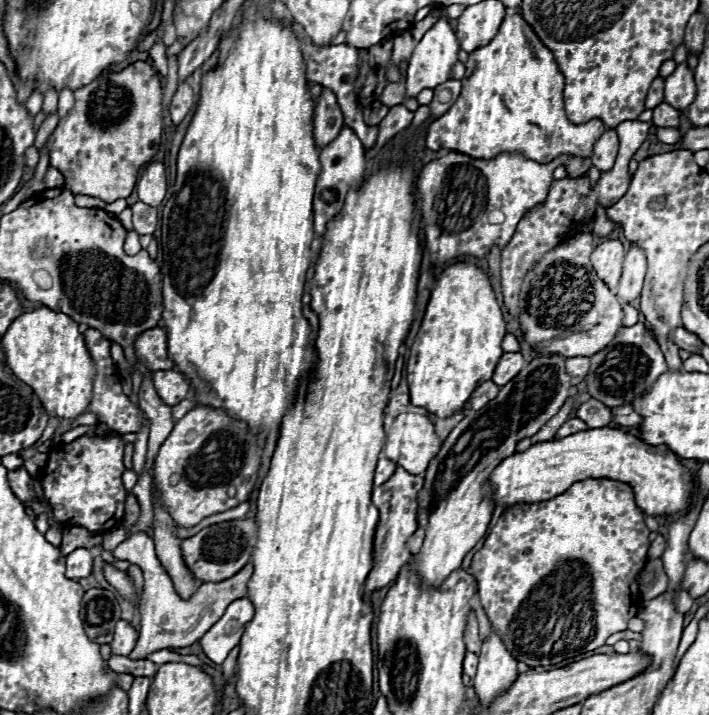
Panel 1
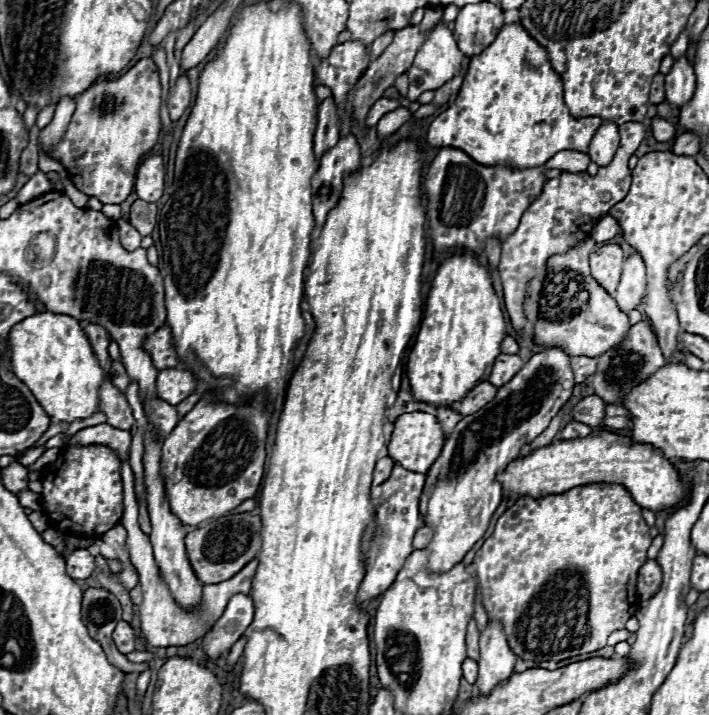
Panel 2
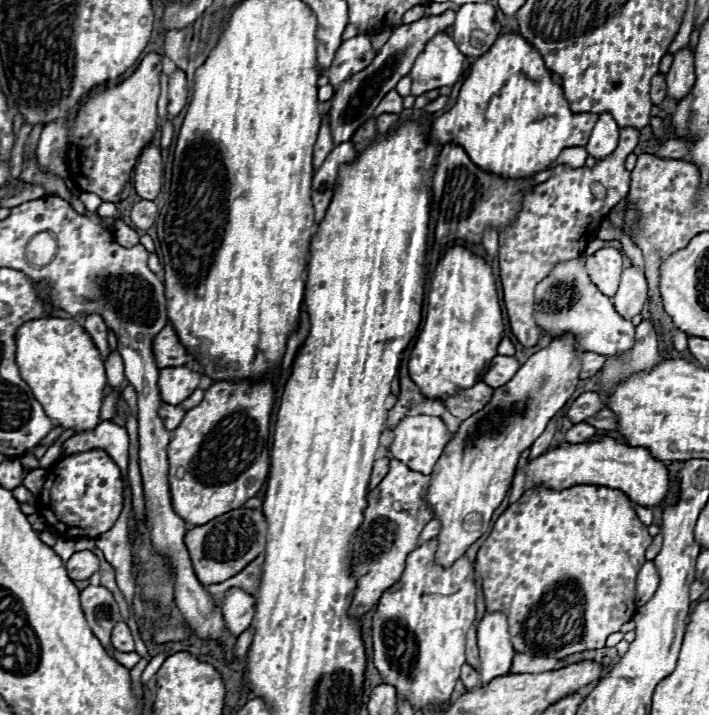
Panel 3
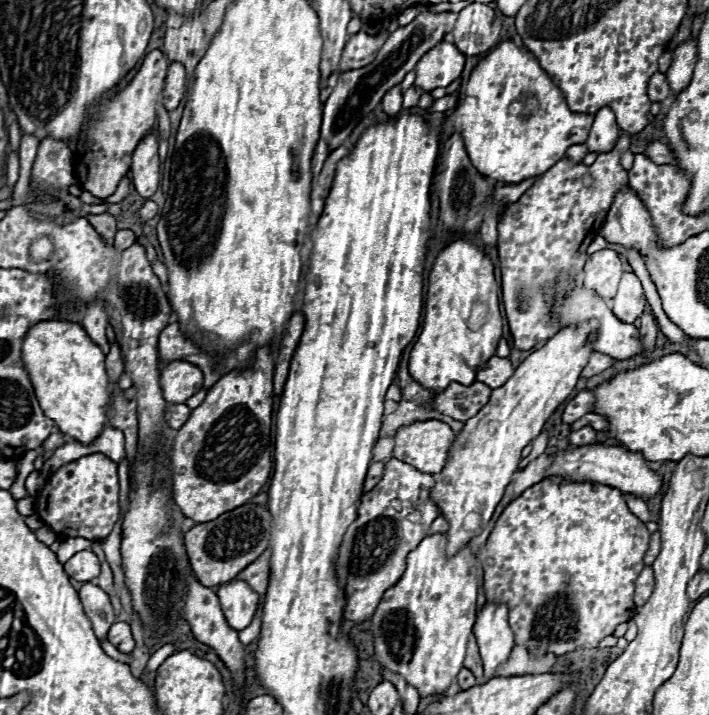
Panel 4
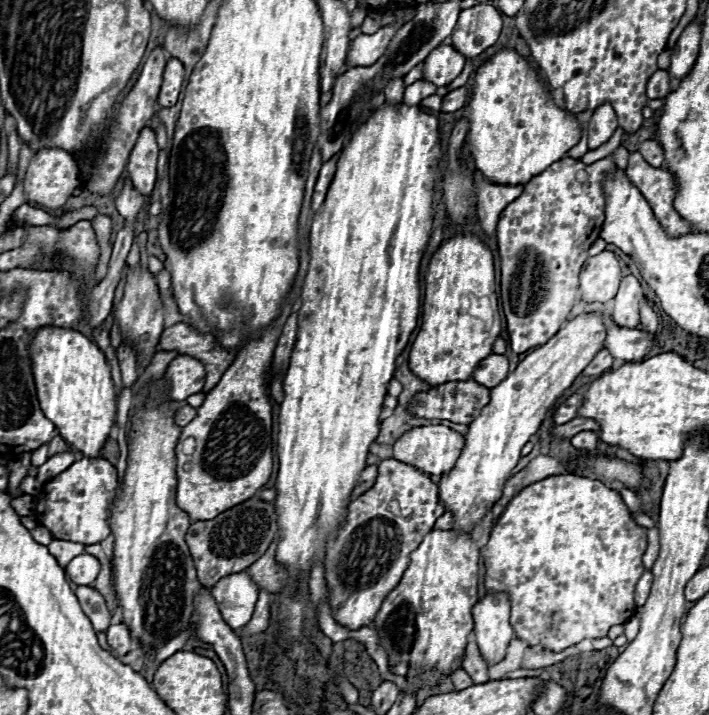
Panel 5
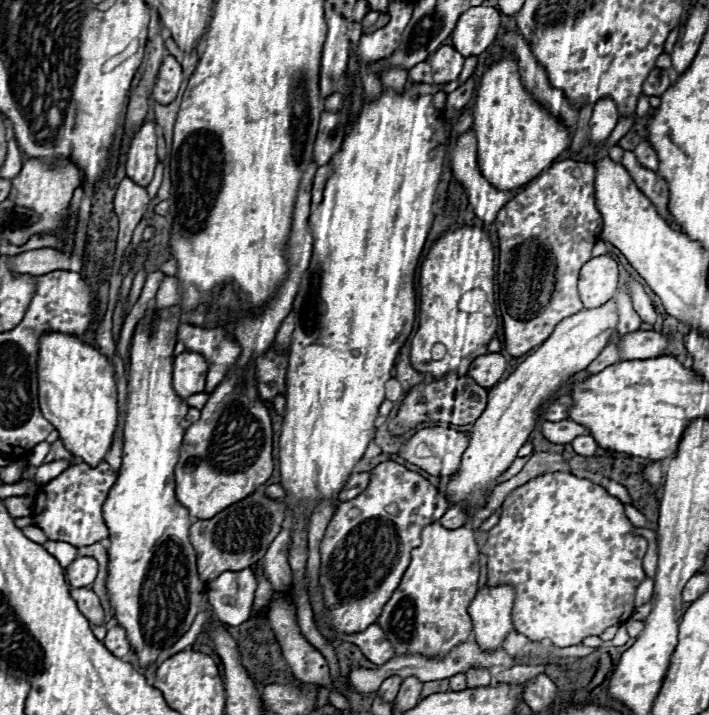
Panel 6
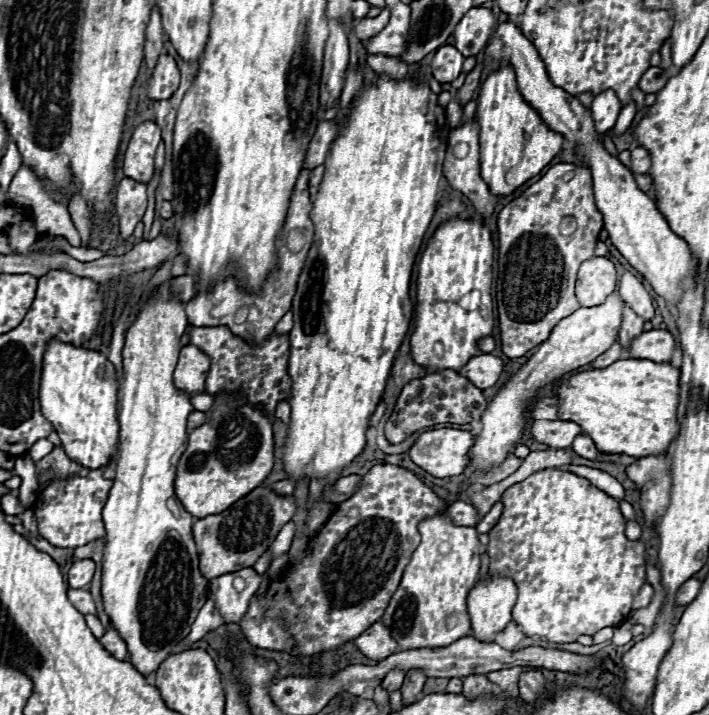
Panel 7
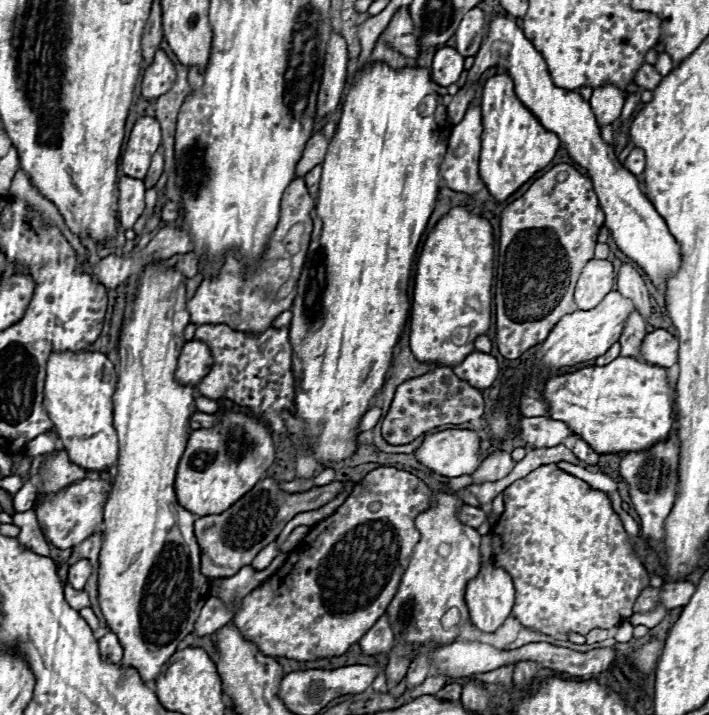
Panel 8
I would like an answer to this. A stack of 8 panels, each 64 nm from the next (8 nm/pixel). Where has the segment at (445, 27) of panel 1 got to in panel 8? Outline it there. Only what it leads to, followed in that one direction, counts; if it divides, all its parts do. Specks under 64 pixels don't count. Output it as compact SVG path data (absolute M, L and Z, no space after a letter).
M444 46L436 52L432 64L432 78L440 86L450 86L458 80L460 72L464 70L464 56L460 56L454 48Z

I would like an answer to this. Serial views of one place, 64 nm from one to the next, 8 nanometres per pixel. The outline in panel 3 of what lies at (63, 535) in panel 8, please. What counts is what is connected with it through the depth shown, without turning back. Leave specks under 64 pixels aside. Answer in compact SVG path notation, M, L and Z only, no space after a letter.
M88 450L88 452L78 452L72 456L64 456L58 462L54 462L48 470L48 478L44 484L44 490L40 492L40 504L38 512L46 518L48 526L60 526L64 530L72 530L78 536L88 536L88 538L98 538L100 534L108 532L114 522L118 520L122 512L122 474L116 462L104 452L104 450Z

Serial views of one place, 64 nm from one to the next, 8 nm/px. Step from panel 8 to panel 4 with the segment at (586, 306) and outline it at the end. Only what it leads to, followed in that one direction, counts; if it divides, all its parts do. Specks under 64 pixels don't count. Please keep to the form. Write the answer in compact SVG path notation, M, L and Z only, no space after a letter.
M600 250L594 252L584 266L584 286L598 292L602 298L614 298L618 290L618 282L622 276L622 262L618 252Z

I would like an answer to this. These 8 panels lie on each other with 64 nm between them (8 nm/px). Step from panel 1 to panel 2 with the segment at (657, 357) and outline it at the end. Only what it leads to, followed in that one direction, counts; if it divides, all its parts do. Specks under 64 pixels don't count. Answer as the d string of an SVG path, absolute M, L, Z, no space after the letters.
M638 322L628 330L628 334L626 334L624 342L620 342L618 350L608 350L598 356L596 372L592 374L590 386L592 386L594 394L598 398L602 398L606 404L620 404L622 398L628 396L634 386L648 380L662 366L666 366L666 360L658 348L652 328L646 322Z

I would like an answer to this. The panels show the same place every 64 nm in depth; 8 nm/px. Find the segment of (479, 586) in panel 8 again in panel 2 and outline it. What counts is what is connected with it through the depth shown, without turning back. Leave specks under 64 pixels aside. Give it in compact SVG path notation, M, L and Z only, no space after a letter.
M488 622L480 634L480 658L476 688L480 694L490 694L500 682L514 674L516 656L508 648L506 636L498 622Z

